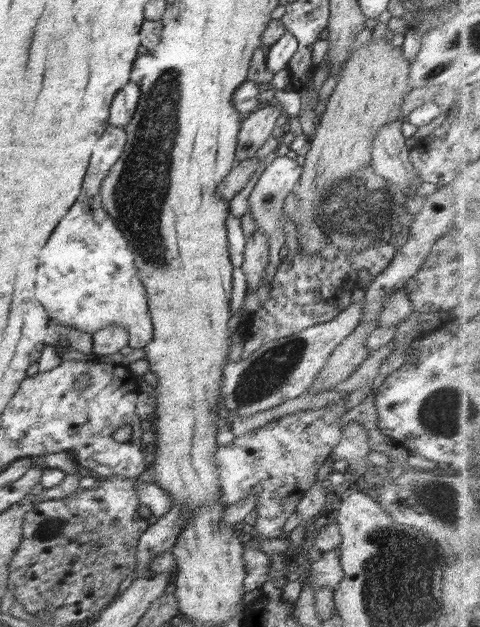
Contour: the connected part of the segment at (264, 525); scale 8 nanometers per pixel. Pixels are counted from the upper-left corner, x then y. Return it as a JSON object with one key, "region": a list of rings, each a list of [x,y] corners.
{"region":[[[344,397],[338,403],[325,405],[319,410],[299,410],[280,417],[278,420],[276,418],[260,429],[254,429],[244,436],[236,437],[230,445],[218,447],[214,453],[213,461],[216,463],[219,483],[221,484],[219,501],[228,506],[249,496],[257,498],[255,506],[257,519],[248,531],[251,538],[242,553],[247,574],[243,580],[245,592],[250,592],[255,588],[260,589],[268,581],[269,556],[257,548],[257,544],[264,539],[278,539],[286,536],[282,530],[286,519],[294,514],[296,505],[302,500],[306,490],[316,482],[318,468],[328,456],[332,455],[333,448],[340,442],[342,428],[340,428],[339,422],[340,417],[348,411],[346,410],[346,402],[348,402],[348,397]]]}

